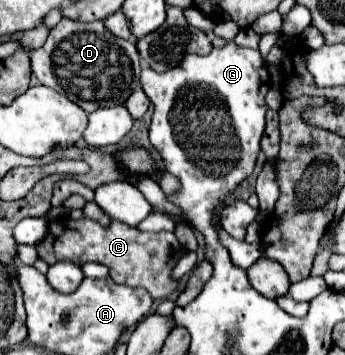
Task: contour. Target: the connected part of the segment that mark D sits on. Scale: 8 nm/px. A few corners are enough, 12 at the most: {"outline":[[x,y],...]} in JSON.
{"outline":[[64,17],[30,49],[38,81],[86,113],[140,83],[136,45]]}

